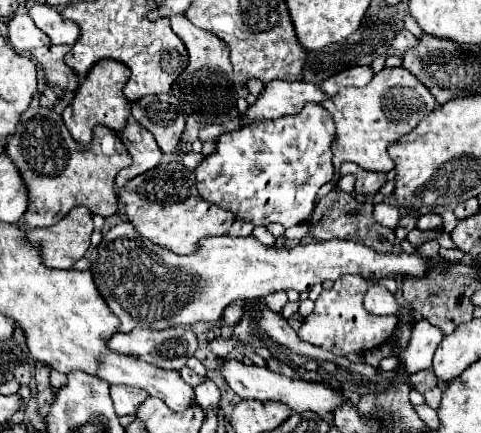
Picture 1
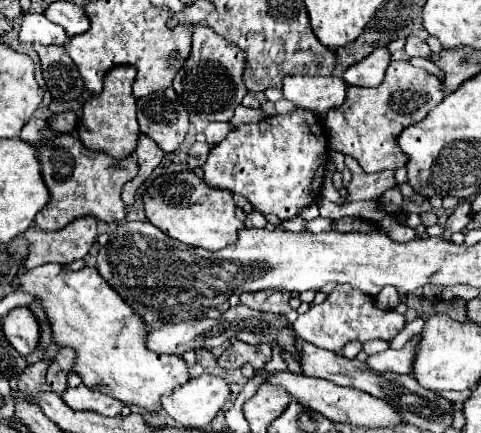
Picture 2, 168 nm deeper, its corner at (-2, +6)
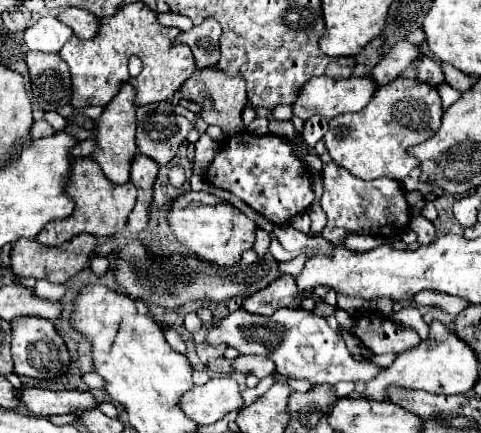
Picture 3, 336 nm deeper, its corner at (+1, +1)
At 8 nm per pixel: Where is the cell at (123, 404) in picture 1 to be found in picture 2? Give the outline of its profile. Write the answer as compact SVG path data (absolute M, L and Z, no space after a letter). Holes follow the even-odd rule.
M79 385L75 389L67 389L65 393L61 393L61 399L77 411L89 409L89 411L97 411L101 415L109 415L115 417L121 413L123 403L117 401L115 397L109 397L107 393L101 393L101 389L91 389L85 385Z

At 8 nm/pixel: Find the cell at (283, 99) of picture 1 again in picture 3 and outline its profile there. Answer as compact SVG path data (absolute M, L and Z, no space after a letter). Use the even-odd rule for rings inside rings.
M318 76L306 82L306 86L300 88L300 96L296 100L296 104L292 106L294 116L308 120L314 114L320 114L324 118L334 118L338 114L346 114L346 112L360 112L370 98L374 96L378 84L372 78L346 78L346 80L334 80L328 76Z

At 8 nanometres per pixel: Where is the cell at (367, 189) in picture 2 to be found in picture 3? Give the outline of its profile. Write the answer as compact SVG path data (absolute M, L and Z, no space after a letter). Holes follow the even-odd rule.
M328 162L322 166L324 178L324 194L322 194L322 208L328 214L328 224L320 232L334 246L342 246L350 234L372 234L382 238L396 238L402 236L410 226L410 204L406 202L406 192L398 180L392 178L378 178L378 180L360 180L352 176L346 168L338 166L336 162Z

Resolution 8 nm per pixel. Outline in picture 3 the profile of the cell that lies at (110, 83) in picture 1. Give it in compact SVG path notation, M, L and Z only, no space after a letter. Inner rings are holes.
M124 84L120 92L112 98L112 102L104 108L104 114L98 120L96 128L96 152L94 160L102 166L106 178L114 184L126 184L130 180L130 166L136 156L136 144L134 144L134 134L136 134L136 106L134 106L134 96L136 88L132 84Z

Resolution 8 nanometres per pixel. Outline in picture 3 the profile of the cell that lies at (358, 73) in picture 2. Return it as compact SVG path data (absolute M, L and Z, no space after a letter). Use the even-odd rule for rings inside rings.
M400 40L392 46L390 54L382 58L382 62L370 72L370 78L378 84L388 84L392 78L398 78L412 62L422 56L420 46L410 44L408 40Z

